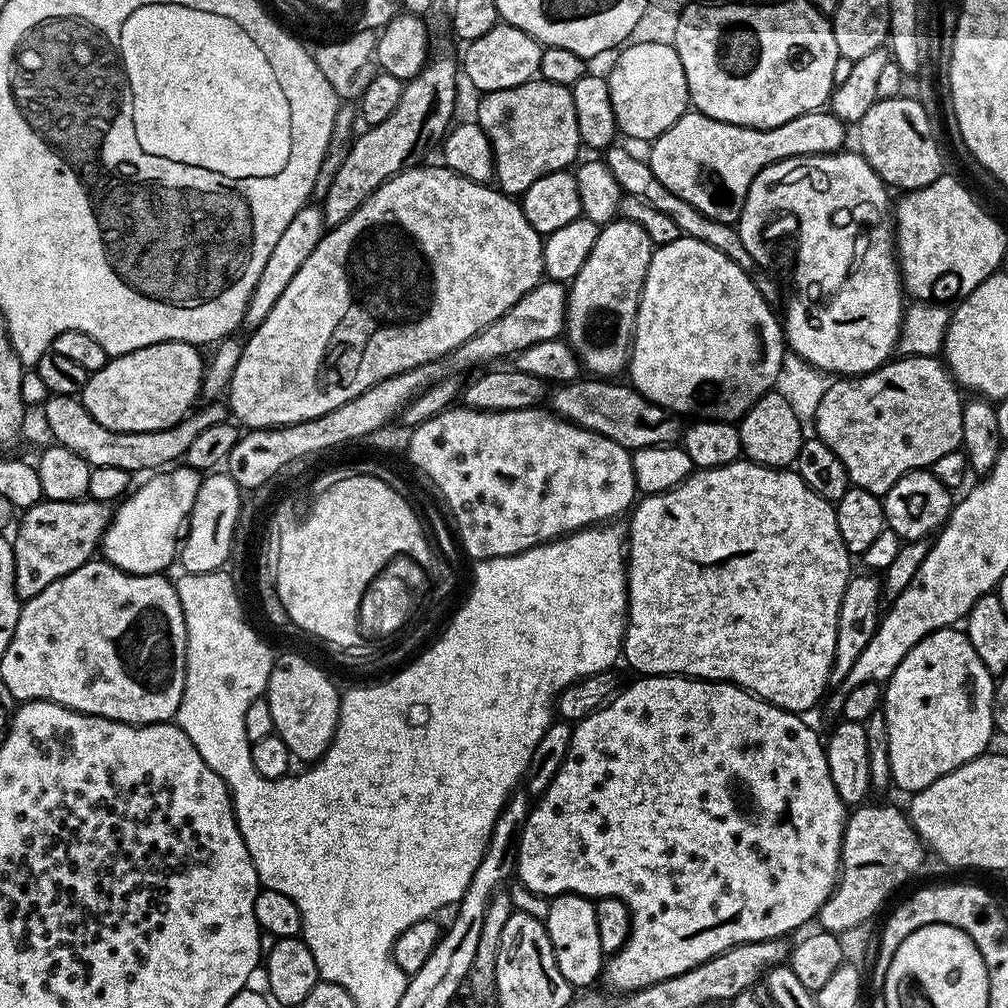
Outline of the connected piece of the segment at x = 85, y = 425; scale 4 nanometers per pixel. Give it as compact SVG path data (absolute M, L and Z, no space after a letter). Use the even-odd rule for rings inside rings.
M49 395L42 406L44 424L55 443L66 446L66 450L74 450L87 464L93 468L102 466L118 466L133 474L152 474L157 470L167 469L177 462L183 461L186 450L194 443L194 438L207 430L209 426L218 426L218 422L228 420L229 409L220 402L207 403L201 412L189 411L188 415L174 426L149 432L115 432L102 422L95 420L84 408L83 403L74 396Z

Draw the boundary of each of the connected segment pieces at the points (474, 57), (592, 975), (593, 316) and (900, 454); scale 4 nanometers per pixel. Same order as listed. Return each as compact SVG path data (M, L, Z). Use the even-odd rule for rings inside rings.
M498 22L490 30L486 30L486 34L482 34L482 38L467 41L465 48L468 49L464 52L464 60L462 56L463 79L465 76L477 88L477 93L480 94L494 90L510 90L522 82L533 79L539 73L541 47L540 41L534 39L530 34L518 30L513 24Z
M557 896L551 901L546 923L550 942L554 946L554 958L558 958L558 970L562 970L566 982L570 982L576 990L584 990L595 985L592 983L599 976L601 979L602 969L606 964L606 953L602 946L598 946L595 903L586 896Z
M617 218L601 227L590 258L582 262L582 270L570 282L568 309L564 315L566 339L585 373L596 378L616 378L627 369L640 295L653 251L650 234L638 222Z
M900 356L865 376L833 381L828 389L821 391L821 401L814 415L815 435L823 444L830 446L834 454L838 454L838 462L842 462L849 481L855 487L883 498L890 486L894 486L894 482L907 472L931 469L942 454L950 454L961 447L965 401L960 398L961 389L940 356Z

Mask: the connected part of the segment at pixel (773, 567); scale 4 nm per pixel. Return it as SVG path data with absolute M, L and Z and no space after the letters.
M747 458L726 466L693 471L678 487L668 492L653 492L643 499L631 509L632 521L626 524L628 622L624 626L623 663L628 663L636 674L646 676L686 676L697 680L731 682L745 688L753 696L785 708L787 712L808 714L820 699L820 703L825 699L830 688L828 679L834 662L838 614L846 586L854 572L853 557L842 542L842 534L838 534L835 507L814 494L814 490L802 482L795 470L768 468L764 464L753 464Z

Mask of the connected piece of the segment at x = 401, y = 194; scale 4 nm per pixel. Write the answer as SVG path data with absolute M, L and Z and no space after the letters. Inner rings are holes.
M409 166L409 167L407 167L407 168L405 168L405 169L404 169L404 171L402 171L402 172L400 172L400 173L398 173L398 174L397 174L397 176L391 176L391 177L390 177L390 178L389 178L389 180L388 180L388 181L387 181L387 182L386 182L386 183L385 183L385 184L383 184L383 185L382 185L382 186L378 186L378 190L374 190L374 194L370 194L370 198L366 198L366 202L362 202L362 206L358 206L358 210L354 210L354 214L350 214L350 218L346 218L346 222L342 222L342 223L341 223L341 224L340 224L340 225L338 225L338 226L337 226L337 227L336 227L336 228L330 228L330 229L327 229L327 231L325 231L325 234L324 234L324 236L323 236L323 237L322 237L322 238L321 238L321 239L320 239L320 241L319 241L319 242L318 242L318 246L314 246L314 254L310 254L310 258L306 258L306 262L302 262L302 266L301 266L301 267L300 267L300 269L299 269L299 270L298 270L298 274L294 274L294 278L290 278L290 286L286 286L286 290L282 290L282 298L278 298L278 302L276 302L276 303L274 303L274 308L273 308L273 309L272 309L272 310L270 310L270 314L268 314L268 315L266 315L266 320L265 320L265 321L264 321L264 322L262 322L262 324L261 324L261 325L260 325L260 326L258 326L258 327L257 327L257 328L254 328L254 329L251 329L251 332L250 332L250 336L252 336L252 337L250 337L250 338L249 338L249 340L247 340L247 339L245 339L245 340L244 340L244 341L243 341L243 346L244 346L244 349L243 349L243 350L242 350L242 358L238 358L238 366L234 366L234 374L233 374L233 375L232 375L232 380L231 380L231 382L230 382L230 383L229 383L229 384L228 384L228 390L227 390L227 393L226 393L226 404L227 404L227 407L228 407L228 408L229 408L229 409L230 409L230 412L231 412L231 415L232 415L232 416L233 416L233 417L235 417L235 416L237 416L237 418L236 418L236 417L235 417L235 419L236 419L236 420L237 420L237 421L239 421L239 423L240 423L240 424L241 424L241 425L243 425L243 427L244 427L244 428L245 428L245 429L248 429L248 430L251 430L251 429L254 429L254 428L285 428L285 427L286 427L286 426L287 426L287 425L288 425L288 424L297 424L297 423L298 423L298 422L306 422L306 421L307 421L307 420L313 420L313 419L314 419L314 418L318 418L318 417L319 417L319 416L321 416L321 415L322 415L322 414L330 414L330 410L338 410L338 406L342 406L342 405L343 405L343 404L345 404L345 403L346 403L346 402L350 402L350 401L351 401L351 400L353 400L353 399L354 399L354 398L358 398L358 394L362 394L362 393L363 393L363 392L364 392L364 391L365 391L365 390L366 390L366 389L367 389L367 388L369 388L369 387L370 387L370 386L374 386L374 385L375 385L375 384L377 384L377 383L378 383L378 382L382 382L382 381L383 381L383 380L385 380L385 379L386 379L386 378L390 378L390 377L391 377L391 376L397 376L397 375L398 375L398 374L402 374L402 373L403 373L403 372L405 372L405 371L406 371L406 370L410 370L410 369L411 369L411 368L417 368L417 367L418 367L418 366L422 366L422 365L423 365L423 364L428 364L428 363L430 363L430 361L431 361L431 360L438 360L438 359L441 359L441 358L443 358L443 357L445 357L445 356L447 356L447 355L448 355L448 353L450 353L450 352L453 352L453 350L454 350L454 349L456 349L456 348L457 348L457 347L458 347L458 346L462 346L462 342L466 342L466 341L467 341L467 340L469 340L469 339L470 339L470 338L474 338L474 334L478 334L478 333L479 333L479 332L480 332L480 331L481 331L481 330L483 330L483 329L484 329L484 328L485 328L485 327L486 327L486 326L490 326L490 322L494 322L494 321L495 321L495 320L497 320L497 319L498 319L498 318L502 318L502 314L506 314L506 310L510 310L510 306L514 306L514 302L518 302L518 298L522 298L522 297L523 297L523 296L525 296L525 294L526 294L526 293L528 293L528 292L529 292L529 291L530 291L530 290L534 290L534 289L535 289L535 288L536 288L536 286L537 286L537 284L539 284L539 283L541 283L541 280L542 280L542 277L543 277L543 276L544 276L544 263L543 263L543 262L542 262L542 250L543 250L543 249L544 249L544 241L543 241L543 239L542 239L542 236L541 236L541 233L538 233L538 232L536 232L536 231L535 231L535 230L534 230L534 226L530 226L530 222L529 222L529 221L528 221L528 219L527 219L527 218L526 218L526 214L525 214L525 213L524 213L524 209L523 209L523 207L521 207L521 205L520 205L520 204L519 204L519 203L517 203L517 201L516 201L516 200L515 200L515 199L513 199L513 197L510 197L510 196L506 196L506 195L504 195L504 193L503 193L503 192L501 192L501 191L499 191L499 190L497 190L497 189L496 189L496 188L495 188L495 187L492 187L492 186L489 186L489 185L488 185L488 184L479 184L479 183L478 183L478 182L474 182L474 181L473 181L473 180L471 180L471 179L470 179L470 178L462 178L462 177L461 177L461 176L459 176L459 174L458 174L458 173L456 173L456 172L451 172L451 171L450 171L450 170L449 170L449 169L448 169L448 168L446 168L446 167L443 167L443 166L437 166L437 168L424 168L424 167L425 167L425 166ZM400 228L401 228L401 230L402 230L402 231L404 231L404 232L405 232L405 234L406 234L406 235L408 235L408 236L409 236L409 238L410 238L410 239L412 239L412 240L413 240L413 242L414 242L414 243L416 243L416 248L417 248L417 250L418 250L418 251L420 251L420 256L421 256L421 258L422 258L422 259L424 259L424 260L425 260L425 262L426 262L426 263L428 263L428 272L429 272L429 274L430 274L430 275L432 275L432 281L430 281L430 282L429 282L429 284L416 284L416 285L414 285L414 286L413 286L413 288L412 288L412 272L411 272L411 270L410 270L410 269L408 269L408 268L404 268L404 248L403 248L403 246L402 246L402 245L400 245ZM411 288L412 288L412 292L413 292L413 294L414 294L414 295L416 295L416 300L417 300L417 302L418 302L418 303L420 303L420 304L415 304L415 302L414 302L414 301L412 301L412 300L408 300L408 301L406 301L406 302L405 302L405 304L404 304L404 292L408 292L408 291L410 291L410 290L411 290Z

